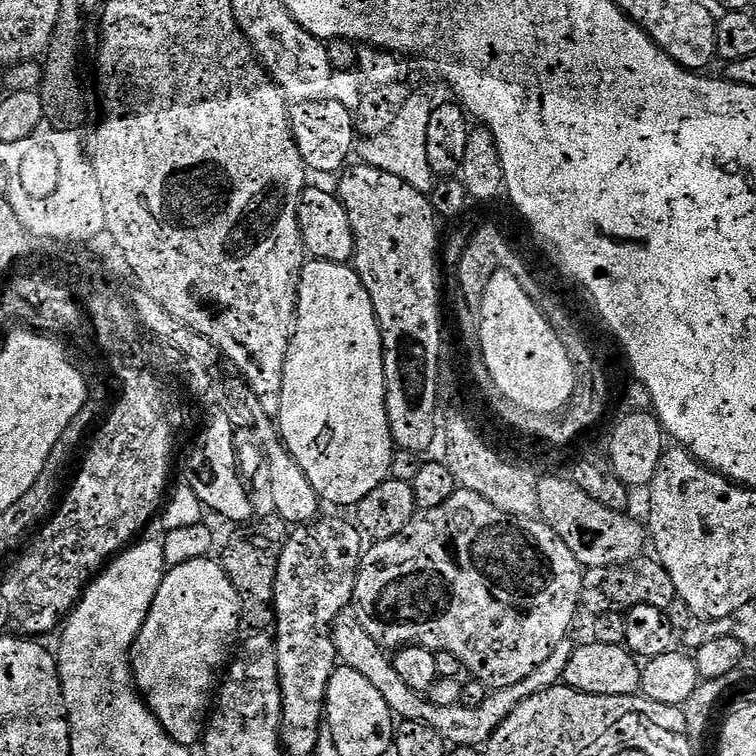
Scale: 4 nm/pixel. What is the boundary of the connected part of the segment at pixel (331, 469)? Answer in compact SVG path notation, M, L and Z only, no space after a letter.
M309 259L301 267L298 273L298 287L296 289L296 310L294 313L293 330L289 335L288 353L284 356L284 373L280 383L280 411L276 413L274 420L278 425L278 436L288 453L298 462L304 479L314 486L316 495L325 505L341 504L342 507L351 509L370 490L374 490L389 479L392 468L392 452L394 445L390 426L386 418L386 386L384 385L384 351L382 350L382 334L374 314L374 306L370 302L370 294L362 282L362 278L356 273L355 267L348 264L339 264L330 260Z

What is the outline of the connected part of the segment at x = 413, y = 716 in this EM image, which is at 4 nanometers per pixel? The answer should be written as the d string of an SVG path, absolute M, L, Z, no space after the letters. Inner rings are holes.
M351 614L337 616L331 625L330 635L334 650L342 661L343 667L358 670L358 674L362 674L362 678L366 678L366 682L370 682L370 686L374 686L374 690L378 690L378 694L382 694L382 698L397 717L405 720L419 720L421 724L433 728L444 739L445 745L458 744L462 748L477 747L476 749L479 749L487 744L497 726L523 700L546 688L554 687L561 679L566 659L563 651L553 652L548 662L536 668L534 674L530 674L525 680L509 688L495 689L481 704L476 704L473 708L467 708L467 703L464 702L454 706L434 706L429 704L421 693L411 692L406 686L406 682L402 682L402 678L398 678L398 670L394 670L389 653L377 645L369 634L366 634L366 630L362 630L362 626L356 621L355 616Z

